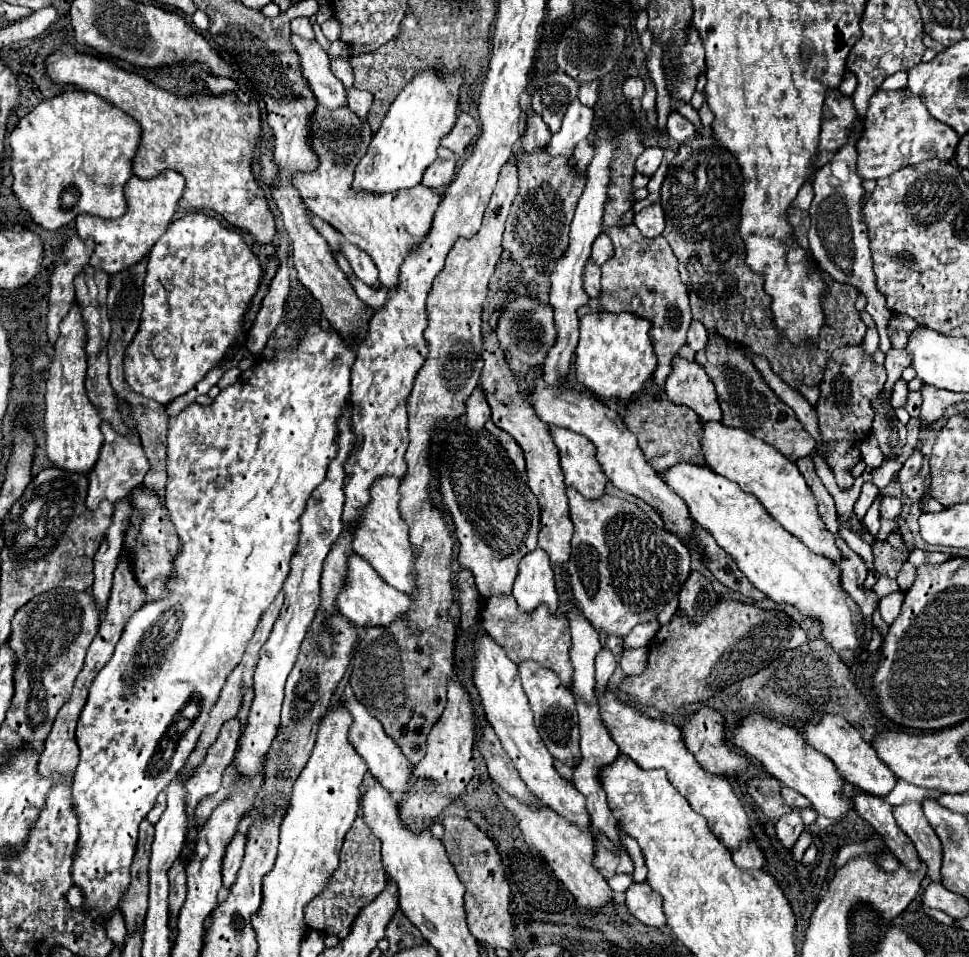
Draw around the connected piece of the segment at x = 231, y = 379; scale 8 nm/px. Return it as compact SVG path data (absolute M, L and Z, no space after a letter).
M231 367L231 369L227 369L225 373L223 373L223 377L219 379L219 389L225 389L225 387L229 387L229 385L233 385L235 381L237 381L237 377L241 375L241 371L239 371L239 367Z

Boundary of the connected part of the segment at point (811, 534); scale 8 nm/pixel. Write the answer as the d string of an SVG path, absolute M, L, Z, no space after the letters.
M703 423L703 431L701 445L705 451L707 467L735 481L743 491L753 493L769 511L769 515L777 519L791 535L799 537L813 553L837 563L843 559L843 555L839 555L839 547L835 545L835 535L831 535L831 531L823 527L823 519L819 519L813 491L807 487L793 461L789 461L785 455L779 455L779 451L775 451L771 445L743 429L731 429L721 423Z

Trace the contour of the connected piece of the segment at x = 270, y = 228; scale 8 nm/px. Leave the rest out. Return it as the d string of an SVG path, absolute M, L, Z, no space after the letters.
M63 45L53 55L47 57L47 75L55 83L63 83L63 85L71 83L83 91L91 91L91 93L107 99L109 103L113 103L115 107L119 107L121 111L131 115L141 125L141 143L139 143L141 151L137 149L135 159L133 159L133 173L137 177L151 179L157 173L175 169L187 181L185 195L179 201L179 205L183 209L211 209L211 211L223 215L231 225L249 231L259 243L269 243L275 237L277 227L275 227L273 213L269 211L265 193L259 187L259 183L253 175L253 169L251 169L253 151L263 137L257 101L251 100L249 105L243 105L232 93L181 99L177 95L163 91L161 87L154 85L139 74L117 67L109 59L77 53L71 45Z

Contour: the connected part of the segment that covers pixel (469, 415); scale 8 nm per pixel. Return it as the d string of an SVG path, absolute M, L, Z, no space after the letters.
M477 387L471 397L467 399L467 413L465 413L465 425L469 431L473 433L481 433L483 431L483 425L487 423L489 419L489 405L483 397L483 391L481 387Z

